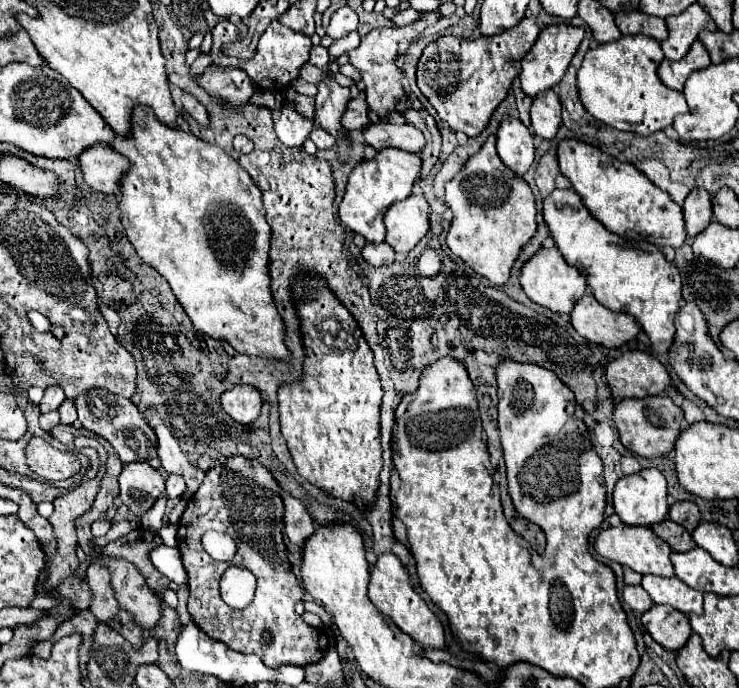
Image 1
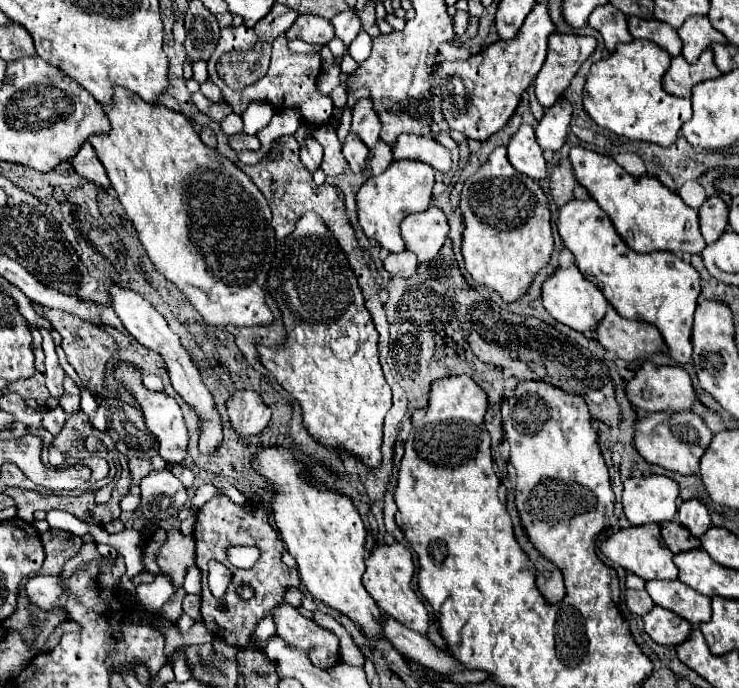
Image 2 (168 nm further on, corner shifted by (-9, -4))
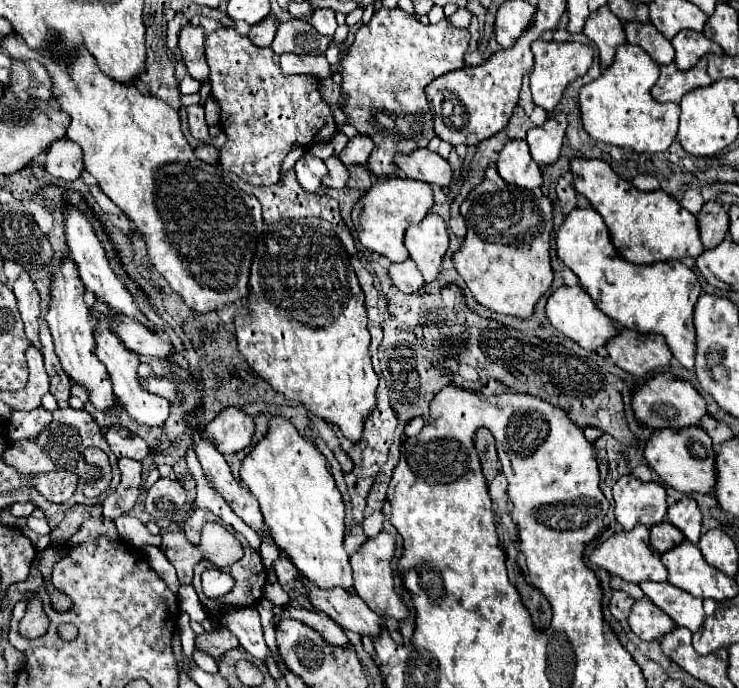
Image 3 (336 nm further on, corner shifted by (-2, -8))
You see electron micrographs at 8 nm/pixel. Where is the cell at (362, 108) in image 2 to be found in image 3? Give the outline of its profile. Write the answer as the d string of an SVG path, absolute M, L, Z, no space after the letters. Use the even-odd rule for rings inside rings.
M356 136L356 138L348 140L346 148L340 152L338 158L342 160L344 166L352 166L352 164L364 166L366 160L368 160L368 156L370 156L370 152L372 152L372 142L370 142L370 138L360 138L360 136Z

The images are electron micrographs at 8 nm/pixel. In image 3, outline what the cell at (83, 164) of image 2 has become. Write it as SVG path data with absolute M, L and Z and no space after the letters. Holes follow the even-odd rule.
M54 140L44 154L44 168L64 182L74 182L84 170L80 146L68 140Z

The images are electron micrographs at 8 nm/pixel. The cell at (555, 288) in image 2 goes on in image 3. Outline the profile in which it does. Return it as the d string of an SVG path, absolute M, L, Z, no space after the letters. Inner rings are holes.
M562 286L558 290L552 292L552 296L548 298L548 304L546 304L546 314L552 322L552 326L556 330L560 330L564 336L568 336L570 340L578 342L584 350L600 350L602 346L608 344L610 338L614 338L618 332L616 332L616 326L614 322L602 314L602 310L598 310L592 302L592 298L584 292L584 288L568 288L568 286Z

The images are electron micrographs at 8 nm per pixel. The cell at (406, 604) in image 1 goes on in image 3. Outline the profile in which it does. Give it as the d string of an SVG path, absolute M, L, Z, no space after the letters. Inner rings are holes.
M380 532L374 538L368 538L352 556L350 556L350 566L354 572L354 588L356 594L380 616L392 616L396 620L402 620L408 616L408 608L404 602L398 598L394 592L394 580L392 580L392 570L390 562L394 558L394 538L388 532Z

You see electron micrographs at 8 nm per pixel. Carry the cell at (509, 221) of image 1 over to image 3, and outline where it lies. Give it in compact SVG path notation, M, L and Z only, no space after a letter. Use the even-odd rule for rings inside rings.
M494 164L488 166L484 182L462 204L468 234L464 246L454 254L454 266L478 304L522 320L532 316L536 302L550 290L554 278L550 266L552 212L552 200L540 190L518 190L500 178Z

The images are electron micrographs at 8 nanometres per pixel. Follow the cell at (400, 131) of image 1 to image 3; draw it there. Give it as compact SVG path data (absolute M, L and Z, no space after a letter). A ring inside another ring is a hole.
M428 148L416 150L410 156L398 156L396 162L398 162L398 168L412 180L420 180L440 188L452 182L450 164L440 154L434 154Z

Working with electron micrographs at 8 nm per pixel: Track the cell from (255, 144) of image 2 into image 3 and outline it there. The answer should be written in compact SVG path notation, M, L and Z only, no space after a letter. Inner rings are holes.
M220 28L210 32L204 40L204 52L210 66L210 86L212 98L220 106L220 128L228 136L226 144L220 148L220 164L224 170L234 172L238 178L252 186L276 184L280 176L280 166L286 154L294 148L310 148L316 142L330 142L336 132L336 122L330 104L326 104L318 92L318 78L314 76L284 76L280 66L272 62L274 52L270 48L258 48L248 38L238 36L234 28Z

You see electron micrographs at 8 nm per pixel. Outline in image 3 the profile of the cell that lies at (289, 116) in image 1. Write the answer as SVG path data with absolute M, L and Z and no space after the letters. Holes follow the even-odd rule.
M304 154L296 166L296 176L298 176L298 182L300 186L306 190L306 192L318 192L320 184L322 184L322 178L328 174L324 162L312 154Z

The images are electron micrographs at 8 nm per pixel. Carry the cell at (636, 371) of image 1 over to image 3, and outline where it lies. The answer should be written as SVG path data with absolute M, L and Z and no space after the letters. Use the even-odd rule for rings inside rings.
M656 374L632 398L632 408L636 418L650 428L672 428L682 430L686 426L700 426L700 418L706 414L706 402L696 392L690 382L668 378L666 374Z

